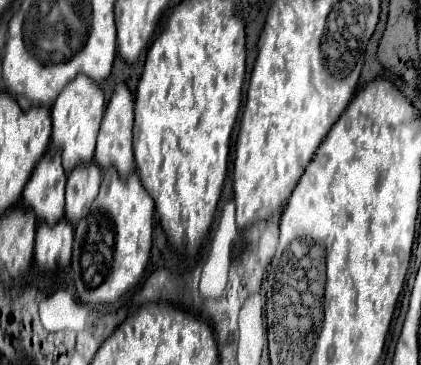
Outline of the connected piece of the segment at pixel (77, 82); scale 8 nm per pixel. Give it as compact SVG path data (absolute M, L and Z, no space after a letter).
M77 75L77 79L73 79L73 83L69 83L69 87L65 87L65 91L61 91L61 95L55 99L51 107L51 117L53 117L51 147L63 149L61 159L63 159L65 173L69 173L77 163L93 161L95 139L105 109L103 105L105 105L105 95L101 87L93 83L93 79L85 79L85 75Z

